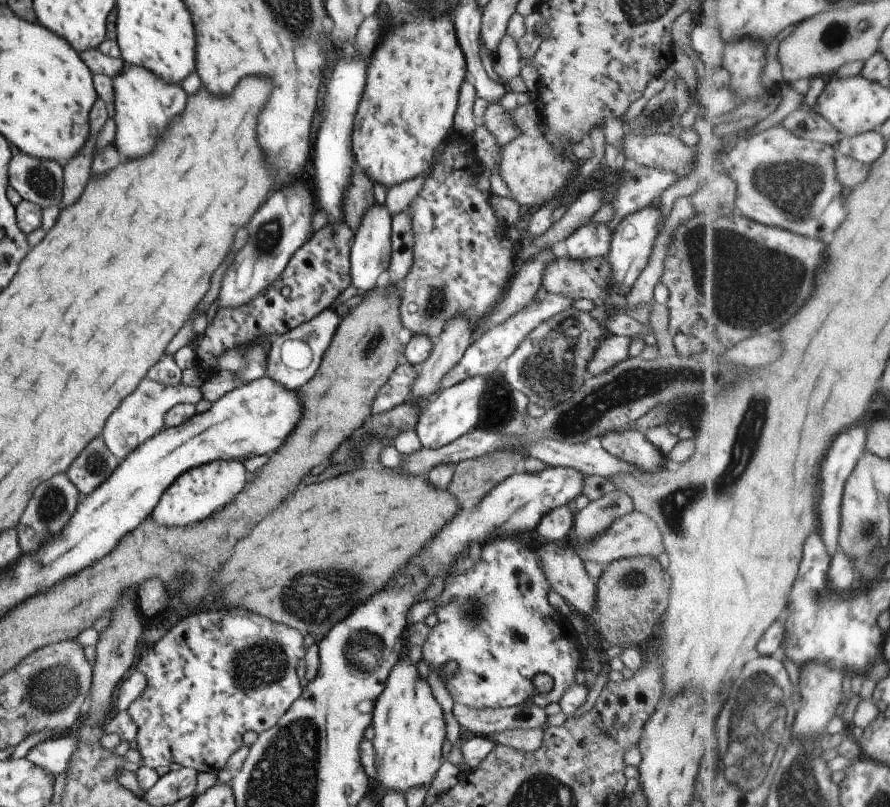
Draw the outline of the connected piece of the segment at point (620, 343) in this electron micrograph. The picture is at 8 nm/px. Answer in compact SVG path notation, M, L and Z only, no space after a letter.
M611 334L605 337L594 350L593 356L586 366L586 375L597 376L601 372L611 370L619 362L625 362L628 359L629 343L630 338L622 335Z

